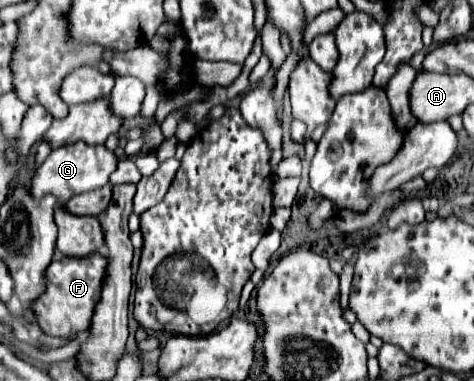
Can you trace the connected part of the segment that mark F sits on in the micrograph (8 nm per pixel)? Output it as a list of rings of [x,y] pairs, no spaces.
[[[100,254],[52,260],[48,266],[48,288],[32,302],[32,312],[36,312],[36,324],[48,336],[74,338],[78,332],[88,330],[90,316],[96,302],[100,300],[100,284],[106,270],[106,258]]]

